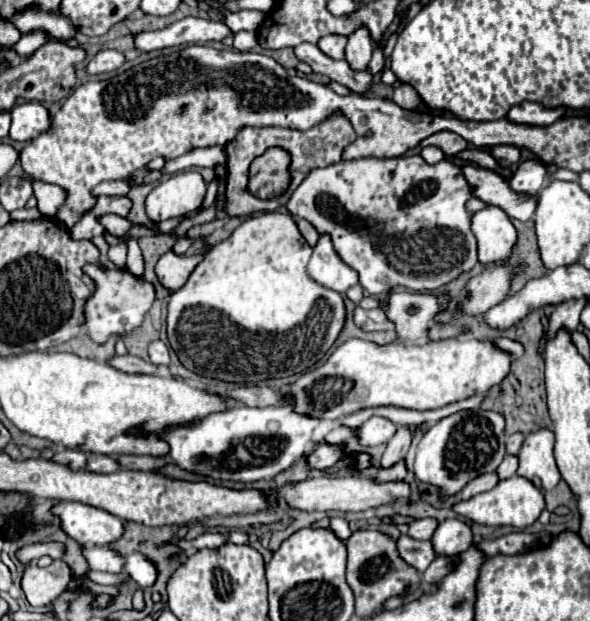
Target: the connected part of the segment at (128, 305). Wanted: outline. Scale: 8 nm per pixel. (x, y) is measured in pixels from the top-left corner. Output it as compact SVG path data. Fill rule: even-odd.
M97 263L83 265L83 273L95 281L95 291L85 303L85 309L83 309L85 323L81 327L81 333L85 333L93 343L105 345L109 341L109 337L115 335L115 337L123 339L133 329L141 327L147 311L153 305L153 297L155 297L151 283L147 283L141 277L131 275L125 269L103 269Z

